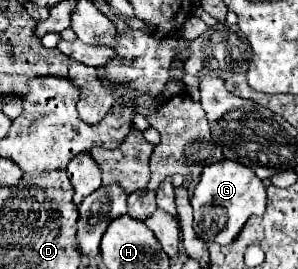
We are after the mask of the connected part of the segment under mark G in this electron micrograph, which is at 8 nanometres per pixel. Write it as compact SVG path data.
M221 159L203 169L201 181L193 189L193 215L195 215L195 233L203 241L215 241L219 245L231 243L235 235L241 231L245 221L251 215L263 215L267 205L267 193L263 181L255 175L255 171L243 163Z

